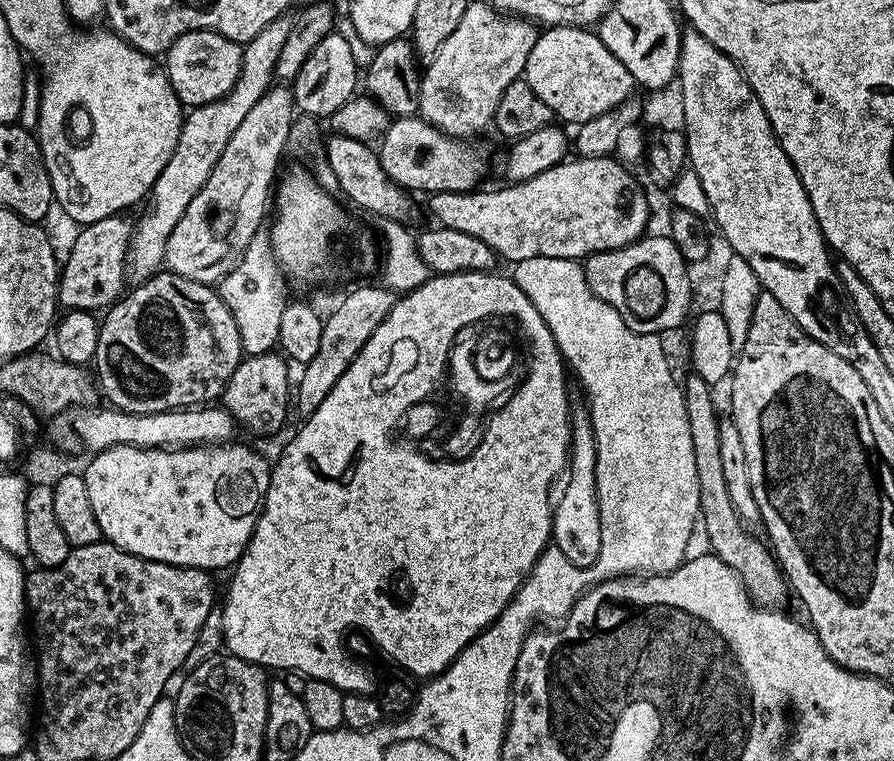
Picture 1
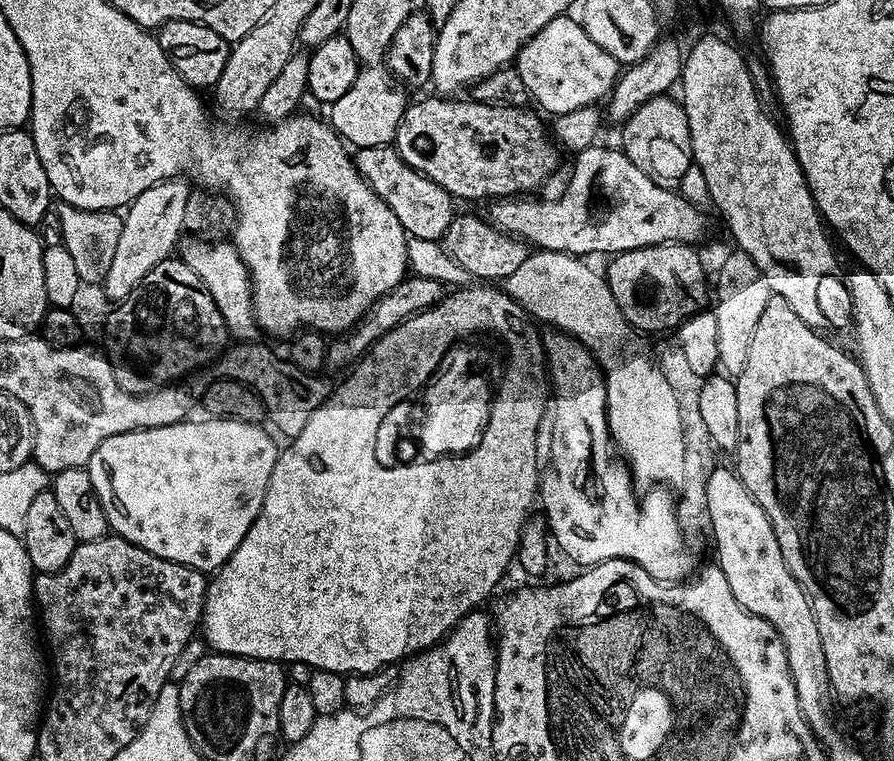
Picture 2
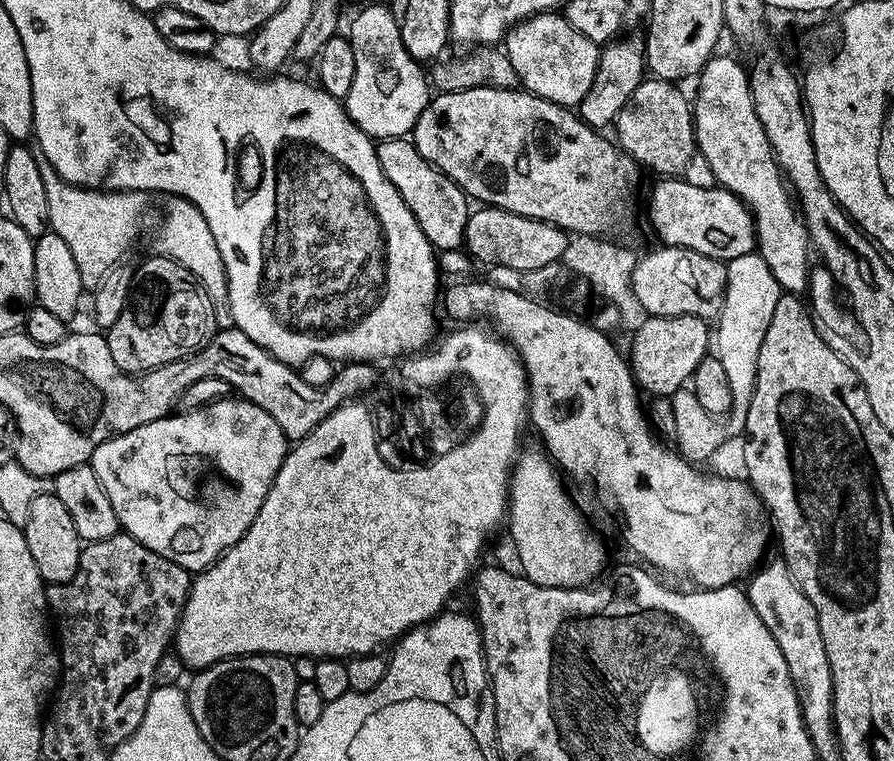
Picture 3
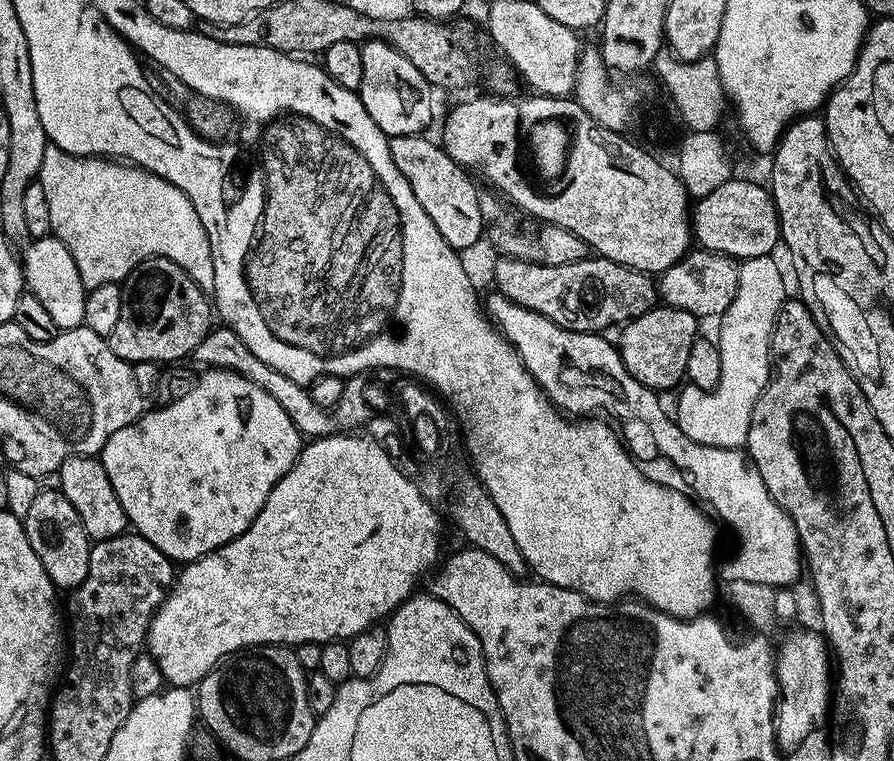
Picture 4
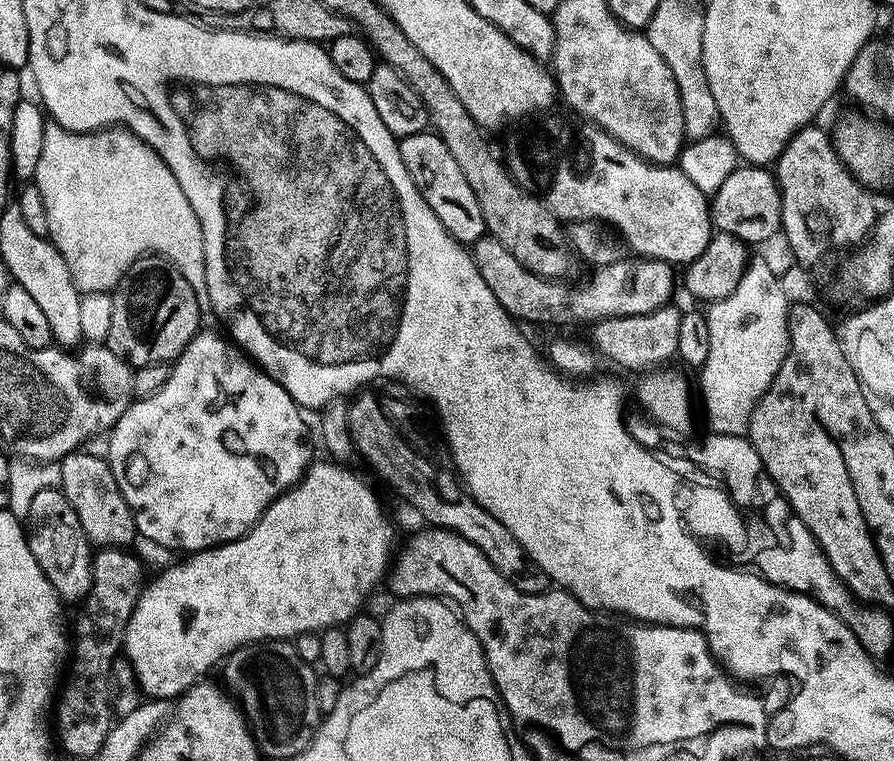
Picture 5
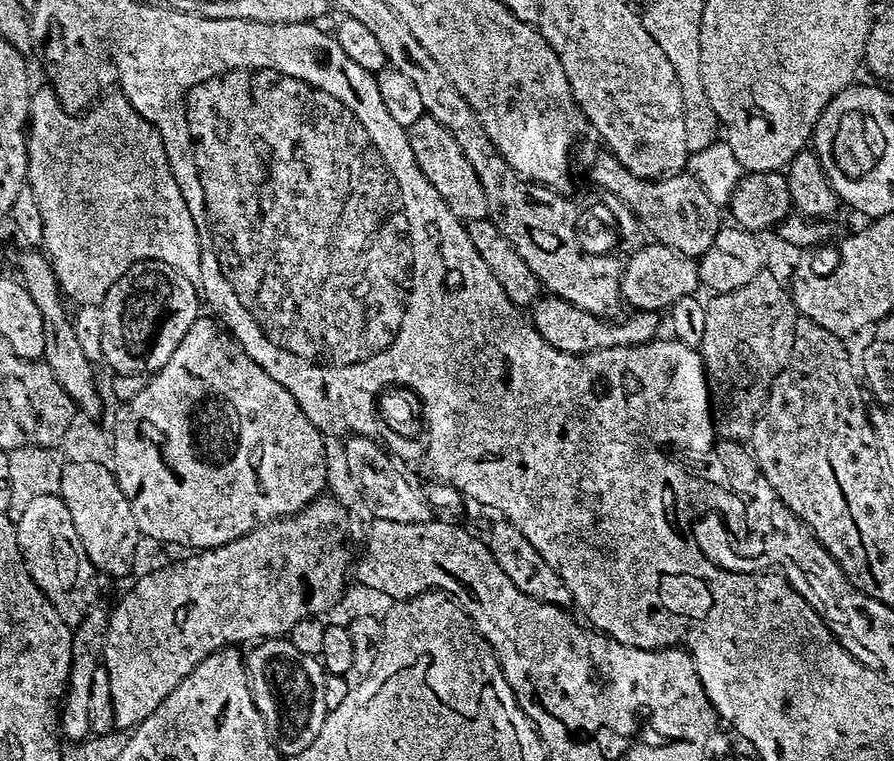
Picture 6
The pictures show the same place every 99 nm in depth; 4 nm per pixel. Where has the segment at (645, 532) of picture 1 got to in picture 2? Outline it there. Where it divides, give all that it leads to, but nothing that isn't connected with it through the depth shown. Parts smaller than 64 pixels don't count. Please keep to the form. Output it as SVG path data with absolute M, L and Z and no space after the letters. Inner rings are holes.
M536 250L514 274L502 281L502 288L515 304L521 304L533 321L541 325L553 324L553 329L579 340L593 353L600 354L604 348L608 355L602 360L608 432L615 451L621 452L619 455L626 461L633 481L641 489L675 485L683 478L682 462L686 451L677 399L653 357L651 360L644 352L623 352L615 348L616 340L612 336L619 334L626 321L618 310L618 302L614 302L614 294L610 294L607 279L588 264L591 263L566 252Z

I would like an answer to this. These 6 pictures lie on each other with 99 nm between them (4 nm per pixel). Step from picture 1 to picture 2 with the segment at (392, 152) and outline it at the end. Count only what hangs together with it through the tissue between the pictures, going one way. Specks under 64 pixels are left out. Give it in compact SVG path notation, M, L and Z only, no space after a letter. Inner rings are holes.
M432 94L429 100L409 103L396 131L396 153L418 174L438 182L454 198L491 201L521 194L532 194L536 187L560 164L561 149L552 139L549 129L527 107L514 108L475 98L441 98Z

